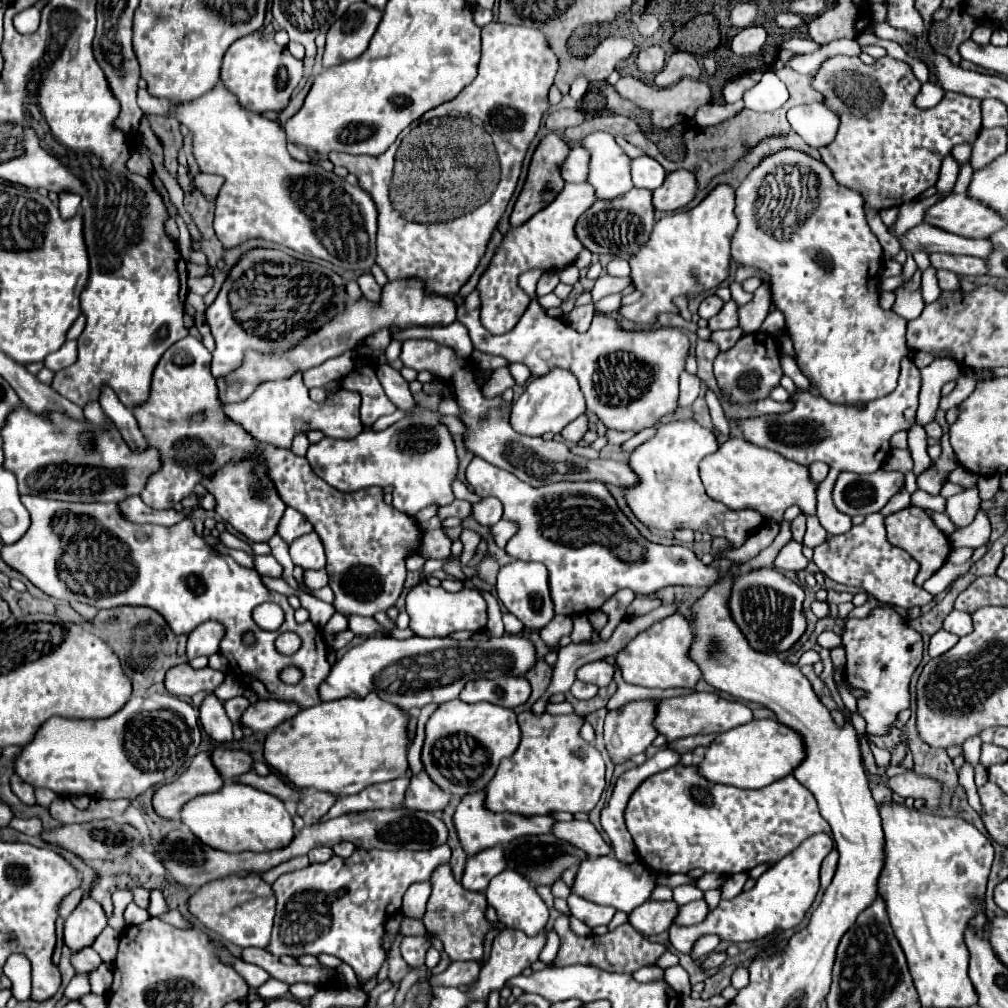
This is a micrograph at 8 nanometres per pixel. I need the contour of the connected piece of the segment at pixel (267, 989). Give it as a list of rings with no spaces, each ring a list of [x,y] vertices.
[[[270,978],[261,987],[257,989],[257,995],[263,1000],[273,1000],[286,995],[289,991],[289,985]]]

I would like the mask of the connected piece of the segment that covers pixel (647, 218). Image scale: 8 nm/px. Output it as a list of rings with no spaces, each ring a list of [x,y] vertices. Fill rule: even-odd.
[[[633,189],[625,193],[621,199],[613,201],[597,201],[579,221],[577,221],[577,237],[591,253],[609,253],[609,255],[635,255],[651,235],[655,223],[655,209],[651,203],[651,193],[645,189]]]

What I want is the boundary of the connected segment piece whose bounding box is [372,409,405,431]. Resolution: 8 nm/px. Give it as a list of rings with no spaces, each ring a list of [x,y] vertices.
[[[397,409],[394,413],[390,415],[386,415],[383,417],[380,417],[372,426],[374,430],[383,430],[389,426],[391,426],[393,423],[399,421],[405,416],[405,413],[401,410]]]

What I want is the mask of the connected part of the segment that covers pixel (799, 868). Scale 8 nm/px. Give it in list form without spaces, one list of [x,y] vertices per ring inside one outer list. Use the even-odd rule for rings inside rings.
[[[817,833],[809,839],[805,839],[805,843],[797,851],[789,853],[785,859],[777,861],[771,869],[767,869],[757,879],[753,889],[741,891],[737,897],[733,897],[729,901],[723,899],[707,915],[707,919],[703,923],[697,923],[691,927],[673,925],[669,929],[671,945],[681,953],[691,953],[695,941],[703,935],[717,935],[723,941],[741,943],[741,941],[763,939],[763,937],[771,935],[775,929],[783,929],[783,931],[795,929],[803,921],[805,913],[809,911],[809,907],[815,901],[815,895],[819,891],[819,867],[831,849],[833,849],[833,839],[825,833]]]

